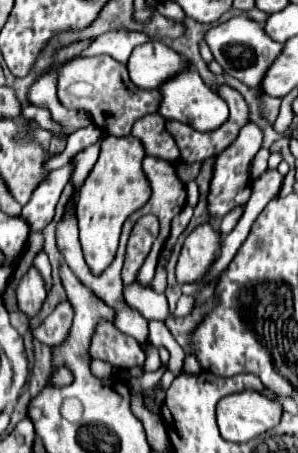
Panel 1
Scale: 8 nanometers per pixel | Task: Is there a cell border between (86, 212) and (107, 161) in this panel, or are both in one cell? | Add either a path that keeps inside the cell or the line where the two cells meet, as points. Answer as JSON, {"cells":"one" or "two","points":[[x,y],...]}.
{"cells":"one","points":[[104,187]]}

